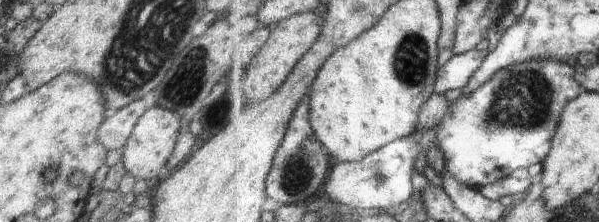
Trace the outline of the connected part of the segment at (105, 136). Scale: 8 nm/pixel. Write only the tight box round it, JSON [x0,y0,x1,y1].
[96,101,146,150]

